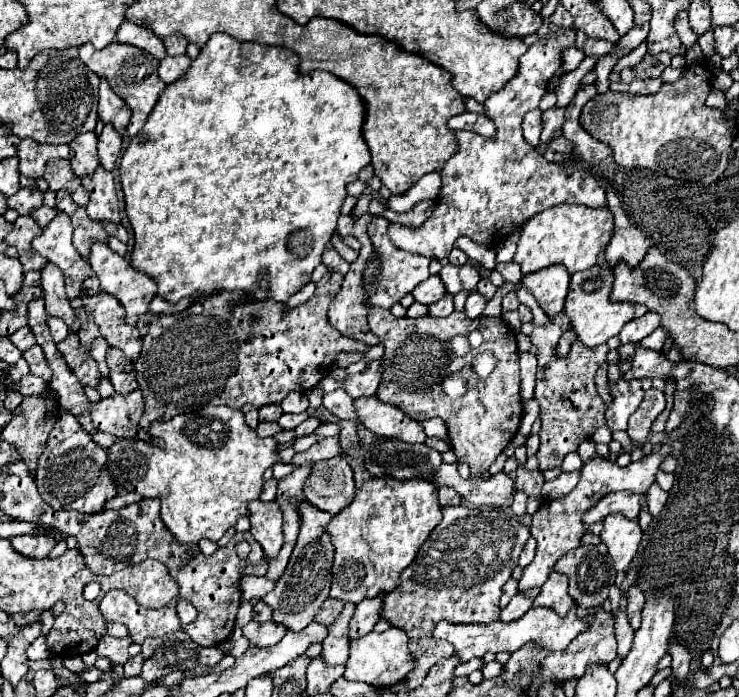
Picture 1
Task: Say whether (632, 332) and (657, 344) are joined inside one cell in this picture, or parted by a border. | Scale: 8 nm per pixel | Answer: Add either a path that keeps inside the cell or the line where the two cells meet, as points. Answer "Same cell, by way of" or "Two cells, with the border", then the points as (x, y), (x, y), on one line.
Two cells, with the border (641, 344), (649, 335), (651, 335), (651, 333), (653, 333), (653, 331), (656, 331), (661, 326)

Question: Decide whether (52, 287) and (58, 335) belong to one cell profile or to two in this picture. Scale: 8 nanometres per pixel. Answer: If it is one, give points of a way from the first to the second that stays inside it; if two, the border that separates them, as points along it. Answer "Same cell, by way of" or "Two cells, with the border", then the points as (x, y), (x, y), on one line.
Two cells, with the border (48, 316), (61, 318), (70, 327)

